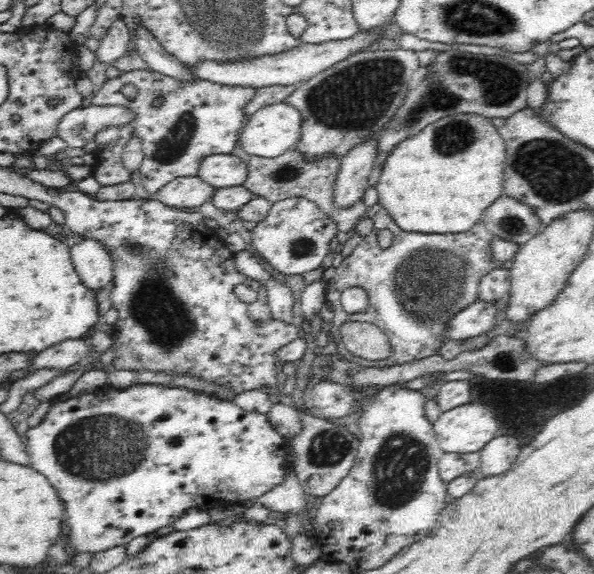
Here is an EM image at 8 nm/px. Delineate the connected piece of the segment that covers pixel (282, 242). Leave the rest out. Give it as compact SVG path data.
M290 197L269 204L266 217L253 229L251 237L258 255L285 275L299 275L321 267L331 251L336 225L308 197Z

